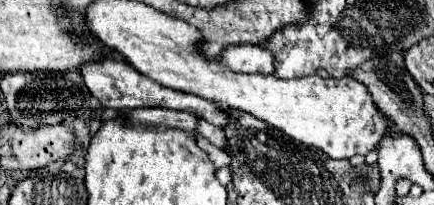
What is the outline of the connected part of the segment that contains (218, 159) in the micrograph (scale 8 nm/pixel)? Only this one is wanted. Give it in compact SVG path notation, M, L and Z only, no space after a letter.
M193 133L195 135L195 141L197 141L197 145L209 155L209 159L213 161L213 165L219 169L219 167L227 167L229 165L229 155L227 155L227 151L223 151L223 149L219 149L219 147L215 147L213 143L209 143L207 139L203 139L199 133Z

